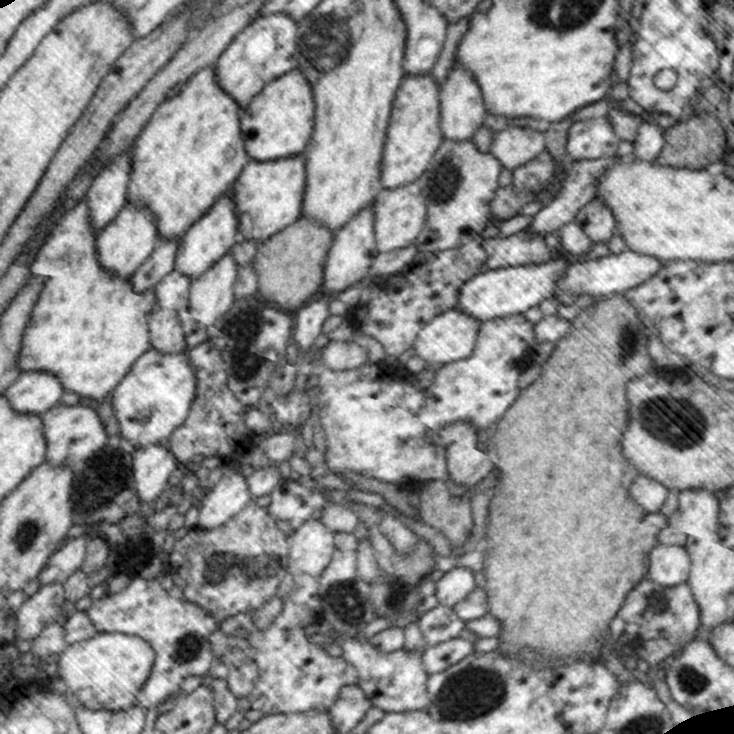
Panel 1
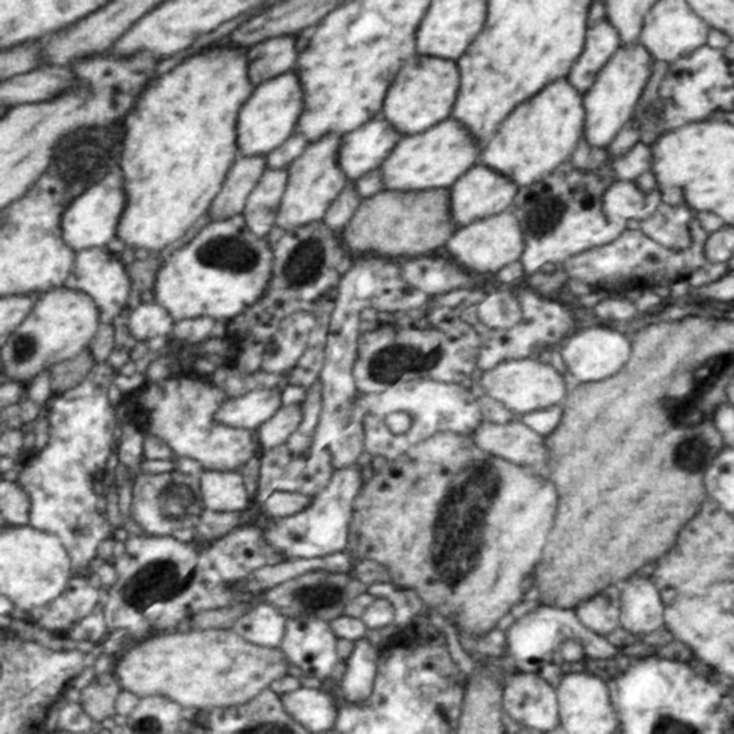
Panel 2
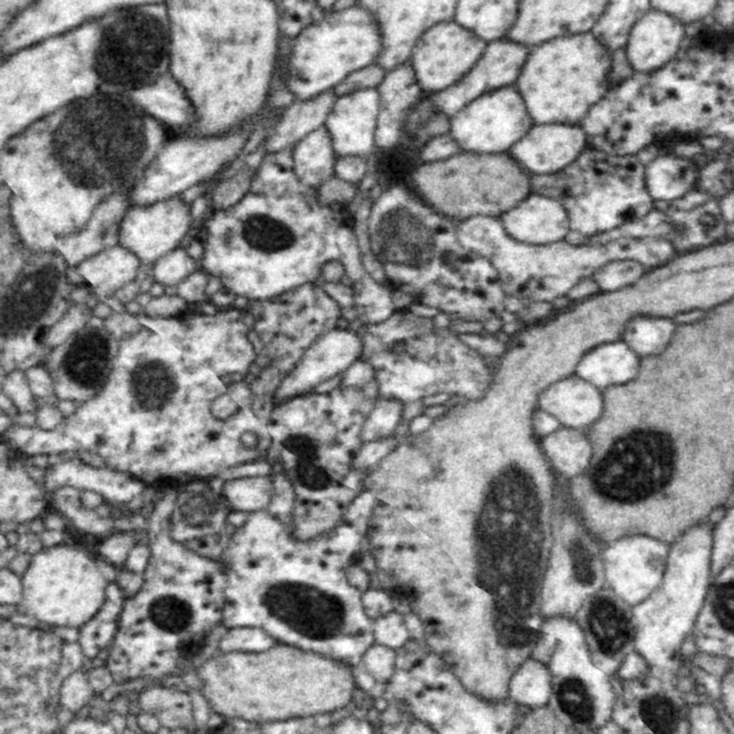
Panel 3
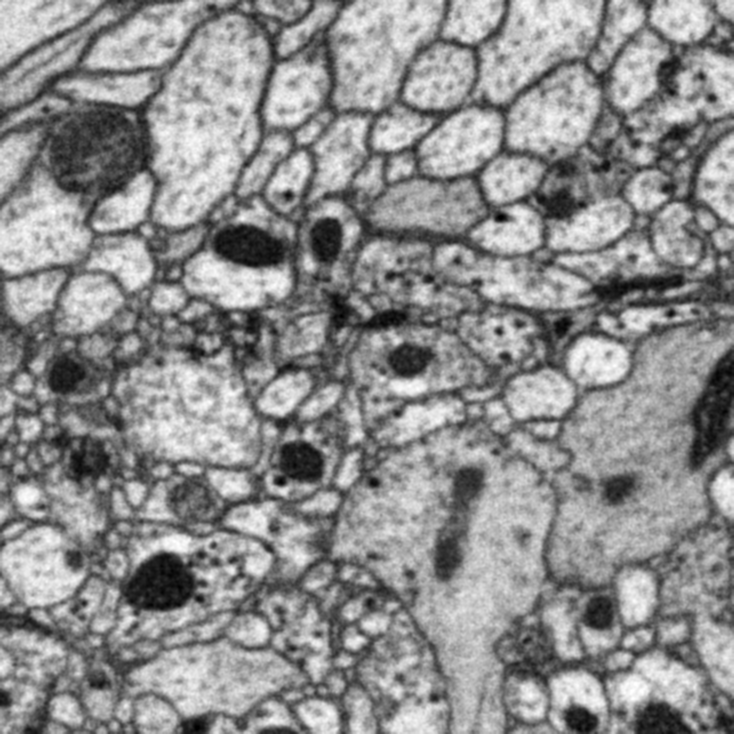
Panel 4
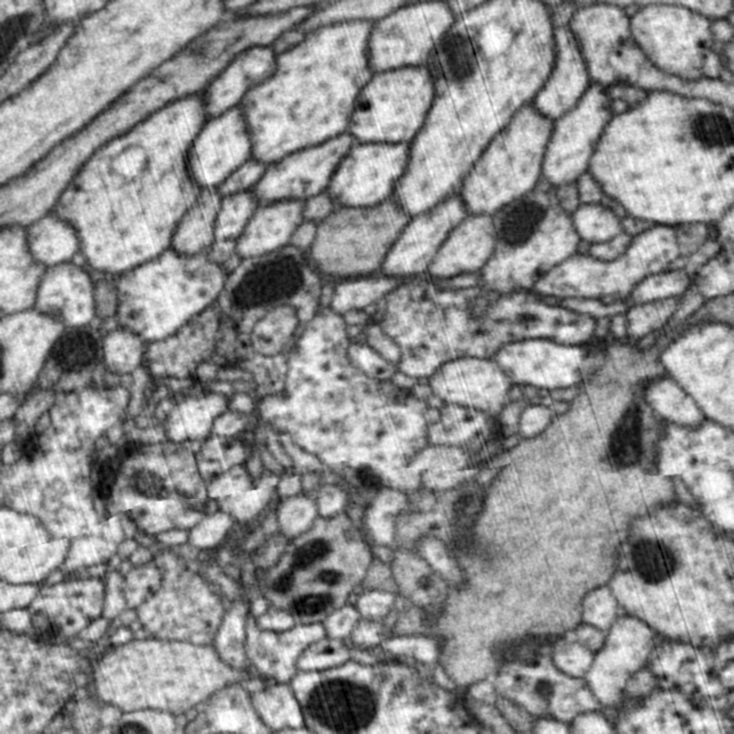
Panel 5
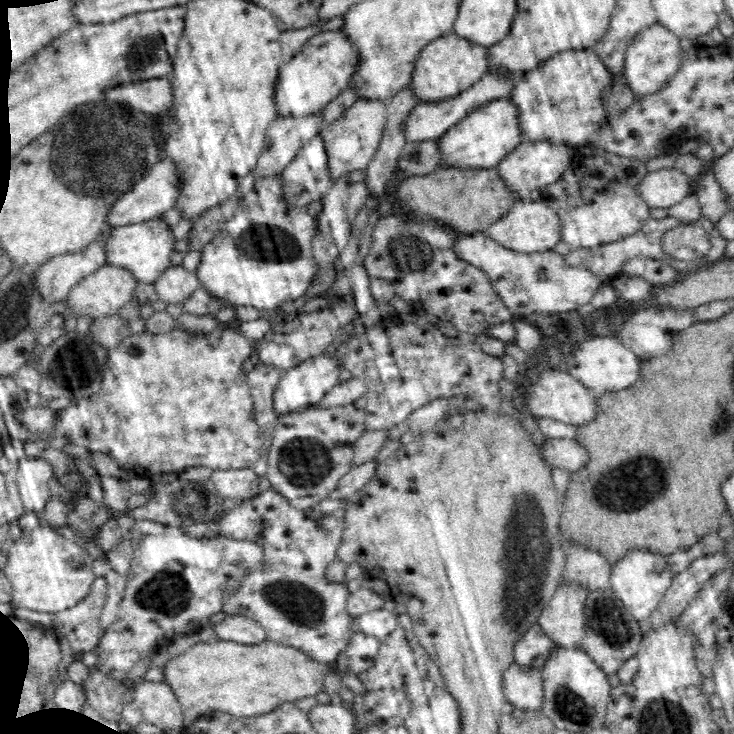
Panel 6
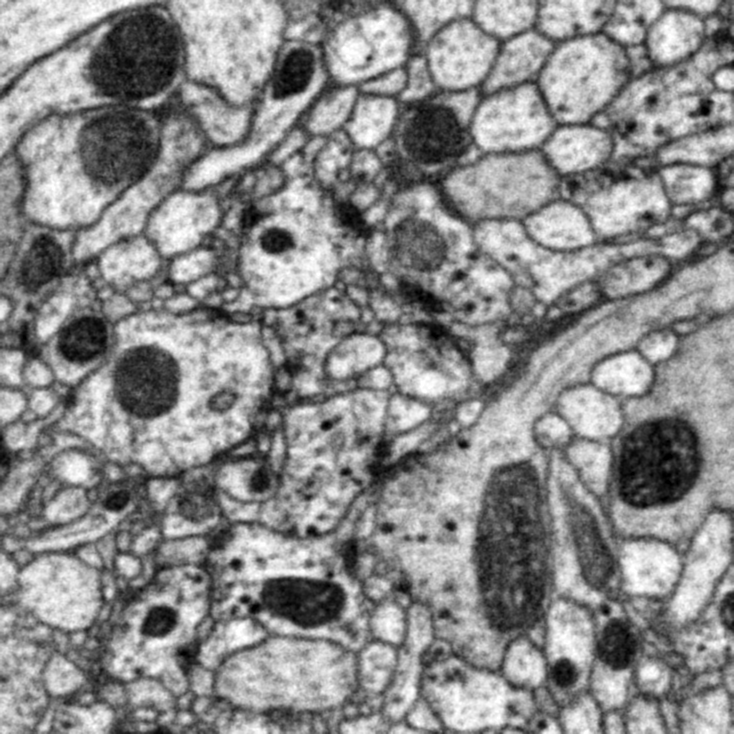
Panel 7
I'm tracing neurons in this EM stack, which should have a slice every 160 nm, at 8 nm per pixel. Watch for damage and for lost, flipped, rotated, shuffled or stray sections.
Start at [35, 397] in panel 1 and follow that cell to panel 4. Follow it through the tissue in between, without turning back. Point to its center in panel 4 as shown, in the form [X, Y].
[123, 210]

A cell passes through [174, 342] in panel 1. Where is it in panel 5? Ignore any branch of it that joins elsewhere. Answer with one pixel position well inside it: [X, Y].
[194, 233]

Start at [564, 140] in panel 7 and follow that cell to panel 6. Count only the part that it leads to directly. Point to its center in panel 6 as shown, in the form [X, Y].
[532, 165]

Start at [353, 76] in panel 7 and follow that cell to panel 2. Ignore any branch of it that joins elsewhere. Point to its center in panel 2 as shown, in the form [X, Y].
[266, 121]

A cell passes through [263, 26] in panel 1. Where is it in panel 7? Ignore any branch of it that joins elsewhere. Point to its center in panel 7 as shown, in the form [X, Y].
[507, 6]

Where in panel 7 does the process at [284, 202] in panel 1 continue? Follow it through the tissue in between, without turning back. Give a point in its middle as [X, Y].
[516, 120]

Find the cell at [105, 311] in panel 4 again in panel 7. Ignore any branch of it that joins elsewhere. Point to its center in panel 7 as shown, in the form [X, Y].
[123, 265]

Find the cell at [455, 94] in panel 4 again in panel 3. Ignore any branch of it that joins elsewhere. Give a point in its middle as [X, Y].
[446, 53]

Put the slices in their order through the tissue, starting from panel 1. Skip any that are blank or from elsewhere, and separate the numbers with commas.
1, 5, 2, 4, 6, 3, 7

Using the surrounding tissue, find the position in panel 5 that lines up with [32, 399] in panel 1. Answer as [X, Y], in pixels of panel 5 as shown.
[28, 258]

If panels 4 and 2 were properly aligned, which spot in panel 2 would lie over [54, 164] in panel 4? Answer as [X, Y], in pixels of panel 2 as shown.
[46, 170]

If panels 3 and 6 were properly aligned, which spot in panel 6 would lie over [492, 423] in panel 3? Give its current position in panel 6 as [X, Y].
[500, 430]

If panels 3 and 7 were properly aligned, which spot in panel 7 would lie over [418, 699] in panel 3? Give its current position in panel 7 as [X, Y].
[410, 692]

